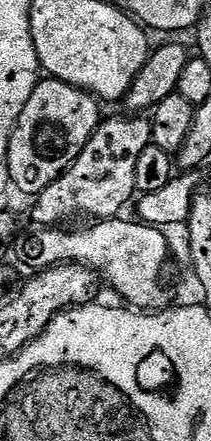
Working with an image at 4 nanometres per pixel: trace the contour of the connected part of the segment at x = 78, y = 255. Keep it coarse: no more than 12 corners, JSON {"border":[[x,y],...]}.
{"border":[[122,216],[21,239],[30,272],[89,266],[127,307],[171,305],[159,227]]}

